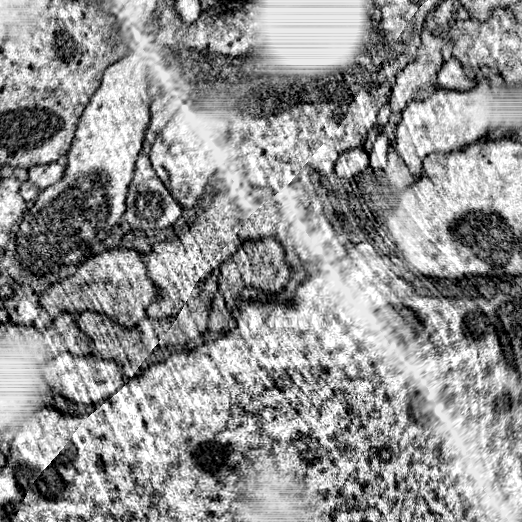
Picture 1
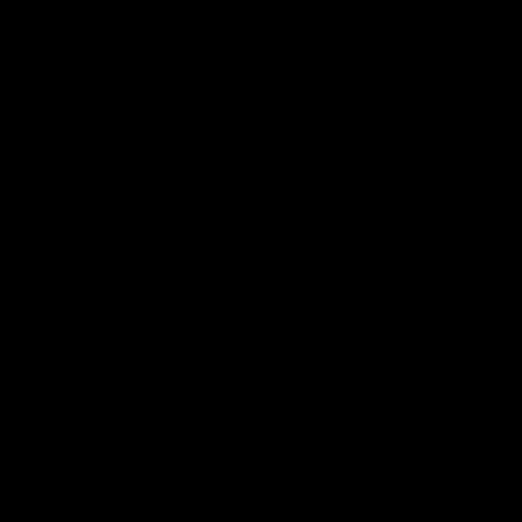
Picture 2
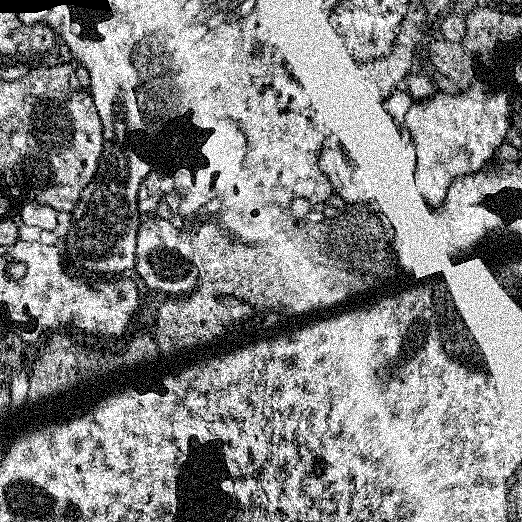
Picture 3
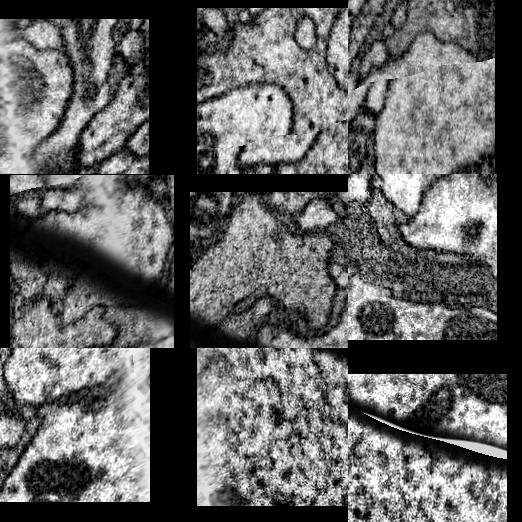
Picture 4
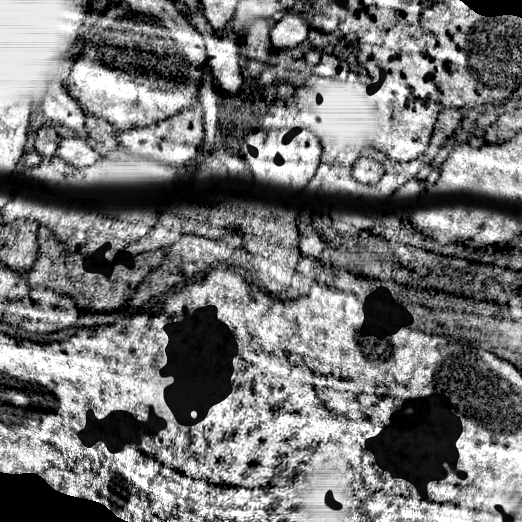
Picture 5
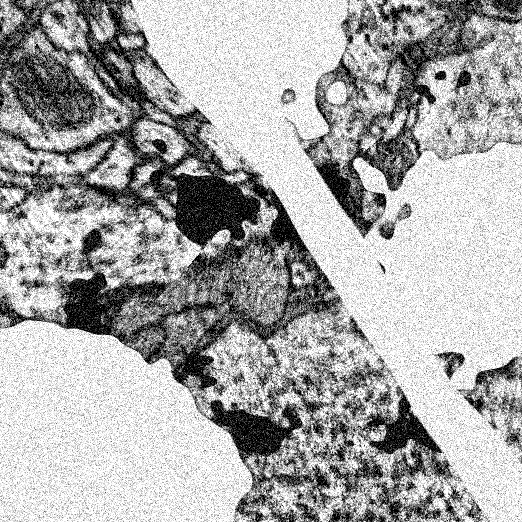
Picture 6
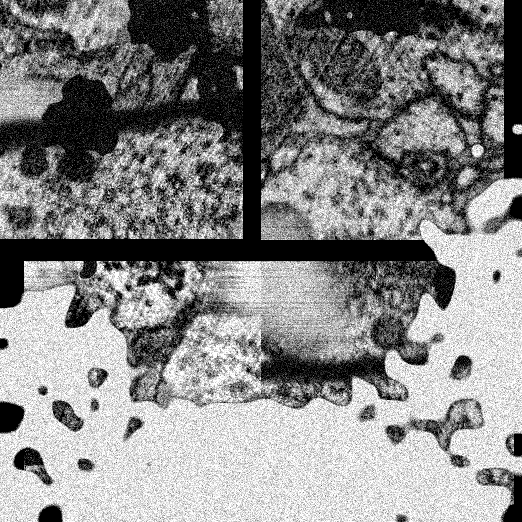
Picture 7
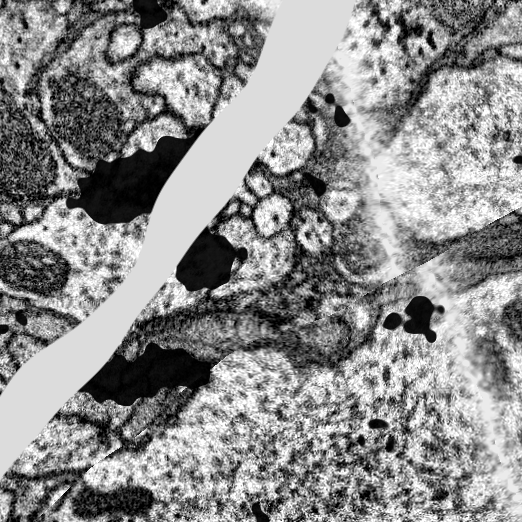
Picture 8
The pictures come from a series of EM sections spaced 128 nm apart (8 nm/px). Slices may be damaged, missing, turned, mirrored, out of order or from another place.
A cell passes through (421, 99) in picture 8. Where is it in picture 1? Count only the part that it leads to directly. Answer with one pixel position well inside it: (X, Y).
(446, 120)

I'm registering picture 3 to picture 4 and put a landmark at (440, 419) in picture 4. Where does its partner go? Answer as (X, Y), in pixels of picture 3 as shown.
(407, 374)

